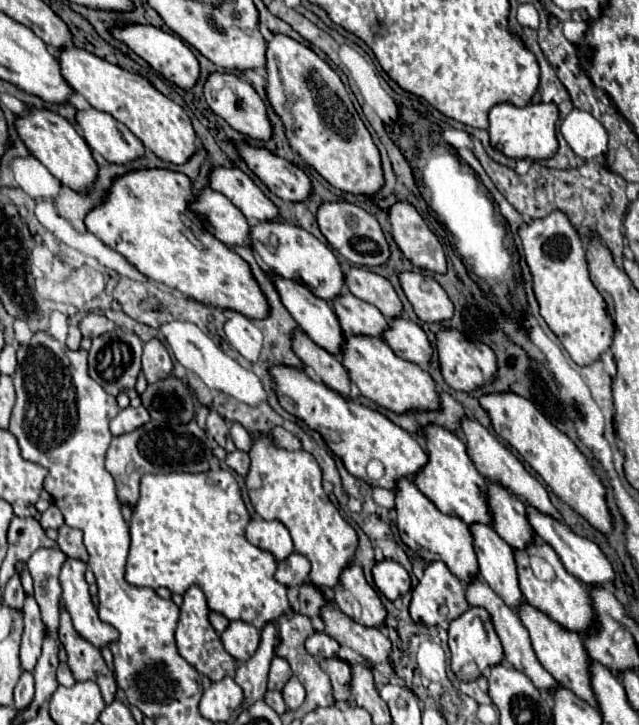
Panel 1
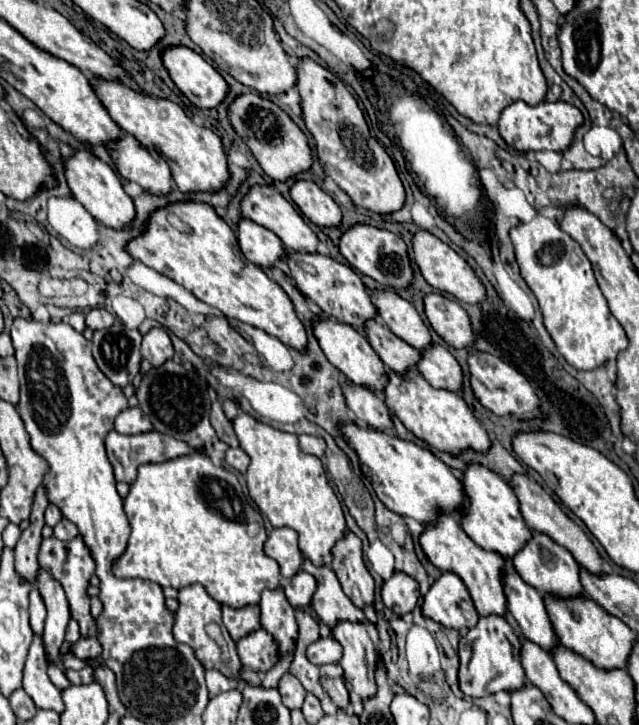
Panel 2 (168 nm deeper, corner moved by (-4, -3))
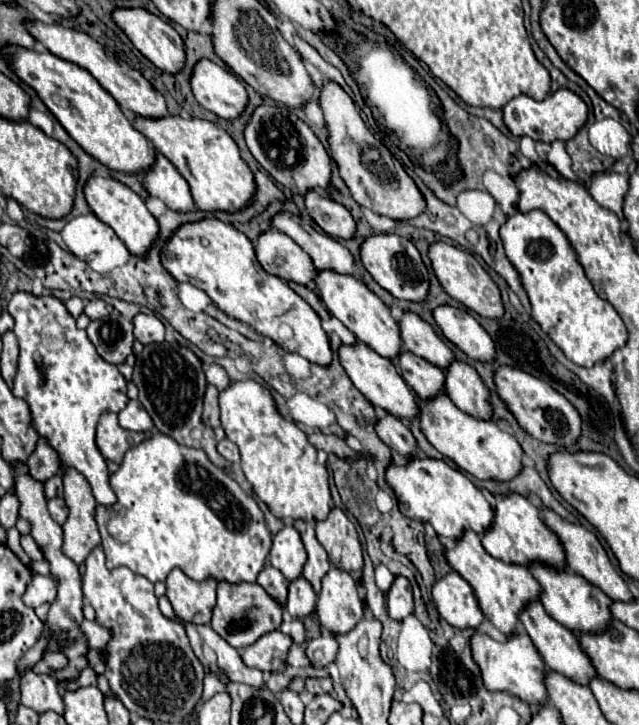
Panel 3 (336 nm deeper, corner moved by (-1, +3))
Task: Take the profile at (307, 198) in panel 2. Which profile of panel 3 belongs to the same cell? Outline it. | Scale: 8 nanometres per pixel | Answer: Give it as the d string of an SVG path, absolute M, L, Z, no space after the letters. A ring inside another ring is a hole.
M309 192L305 196L305 204L307 204L307 214L333 238L343 238L349 240L355 236L355 220L349 214L349 210L339 204L333 202L331 198L327 198L325 194L319 192Z

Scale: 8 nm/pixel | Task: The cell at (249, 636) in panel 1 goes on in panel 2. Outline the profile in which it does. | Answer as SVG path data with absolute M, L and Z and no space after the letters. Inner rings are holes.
M262 628L240 638L240 642L236 642L236 652L242 660L242 666L256 672L266 672L278 662L276 644L272 636Z

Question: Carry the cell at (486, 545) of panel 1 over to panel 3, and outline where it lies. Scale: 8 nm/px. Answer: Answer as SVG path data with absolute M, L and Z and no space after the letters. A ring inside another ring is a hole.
M531 602L523 612L521 612L521 622L527 630L527 634L531 636L535 648L539 650L539 654L543 656L545 664L549 666L549 670L555 670L563 676L567 676L569 680L573 680L575 684L581 686L589 686L589 682L593 678L597 678L597 670L591 662L591 658L585 654L585 650L581 648L577 636L573 632L569 632L567 628L561 628L561 624L557 624L541 606L541 602Z

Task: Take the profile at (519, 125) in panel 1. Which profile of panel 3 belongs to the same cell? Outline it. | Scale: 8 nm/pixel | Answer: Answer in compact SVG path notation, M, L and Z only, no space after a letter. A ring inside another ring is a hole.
M561 88L553 94L549 94L541 102L521 94L521 96L517 96L505 104L503 114L505 114L505 124L513 136L531 136L533 140L541 140L541 142L553 142L553 140L565 140L567 142L585 124L589 108L581 96L577 96L571 90Z

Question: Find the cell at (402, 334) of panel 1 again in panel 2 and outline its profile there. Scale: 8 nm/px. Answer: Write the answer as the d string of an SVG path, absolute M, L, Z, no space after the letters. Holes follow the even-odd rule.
M430 342L424 350L420 350L420 360L416 370L434 386L444 390L460 390L462 384L462 368L454 360L454 356L440 346L438 342Z

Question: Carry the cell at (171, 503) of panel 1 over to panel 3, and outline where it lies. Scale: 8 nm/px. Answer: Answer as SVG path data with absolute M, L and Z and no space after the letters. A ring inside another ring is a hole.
M161 432L151 434L125 452L109 484L117 494L117 502L113 506L97 504L95 508L95 520L109 568L127 566L151 582L163 582L173 568L181 568L193 580L207 580L213 576L219 582L255 582L271 550L271 532L265 526L257 502L249 498L227 472L217 468L205 452L181 446Z

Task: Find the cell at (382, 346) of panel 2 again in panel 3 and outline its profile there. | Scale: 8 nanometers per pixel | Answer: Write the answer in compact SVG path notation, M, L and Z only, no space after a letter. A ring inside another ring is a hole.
M401 352L399 370L421 400L433 400L445 392L445 372L411 352Z

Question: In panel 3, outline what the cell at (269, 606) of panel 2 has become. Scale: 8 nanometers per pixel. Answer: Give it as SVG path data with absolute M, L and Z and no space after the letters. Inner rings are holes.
M269 562L265 564L265 568L259 572L257 582L279 602L285 604L287 598L287 580L285 576L281 576L281 572L277 572L277 568L273 568Z

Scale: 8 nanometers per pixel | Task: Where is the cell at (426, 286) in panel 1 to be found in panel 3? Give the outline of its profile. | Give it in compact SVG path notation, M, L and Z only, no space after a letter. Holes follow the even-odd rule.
M439 306L435 312L435 322L443 330L445 338L451 340L459 350L463 350L471 360L493 362L495 344L493 338L481 328L481 324L465 310L453 306Z

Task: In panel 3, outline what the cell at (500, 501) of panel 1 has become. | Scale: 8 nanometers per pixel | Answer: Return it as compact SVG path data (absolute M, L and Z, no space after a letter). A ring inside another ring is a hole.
M539 564L531 566L529 570L533 572L533 576L537 578L537 582L543 588L541 604L543 604L545 612L553 620L557 620L561 626L569 628L573 634L601 634L613 622L613 614L611 614L613 600L609 596L605 596L599 588L589 584L583 576L569 572L569 570L557 572L555 568L541 568Z

